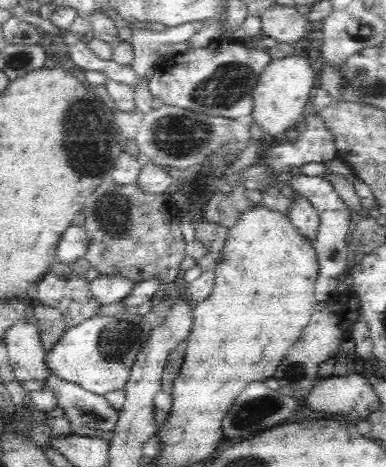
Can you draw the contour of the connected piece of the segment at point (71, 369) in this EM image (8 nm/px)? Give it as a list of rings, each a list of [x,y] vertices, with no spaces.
[[[132,312],[132,314],[124,314],[124,316],[97,316],[96,318],[90,318],[83,324],[78,324],[76,327],[65,328],[62,336],[46,350],[47,374],[56,376],[58,380],[78,384],[87,392],[100,396],[105,396],[114,390],[121,390],[128,381],[135,356],[140,352],[142,344],[148,338],[152,325],[153,320],[150,317]]]

